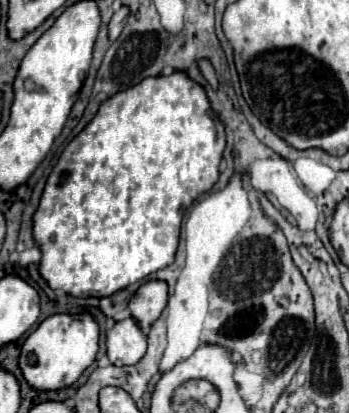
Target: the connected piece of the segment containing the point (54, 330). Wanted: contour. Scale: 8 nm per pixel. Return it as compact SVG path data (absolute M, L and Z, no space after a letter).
M89 312L53 314L31 332L21 348L19 366L25 380L37 390L59 390L71 386L87 366L93 364L99 350L99 324Z

